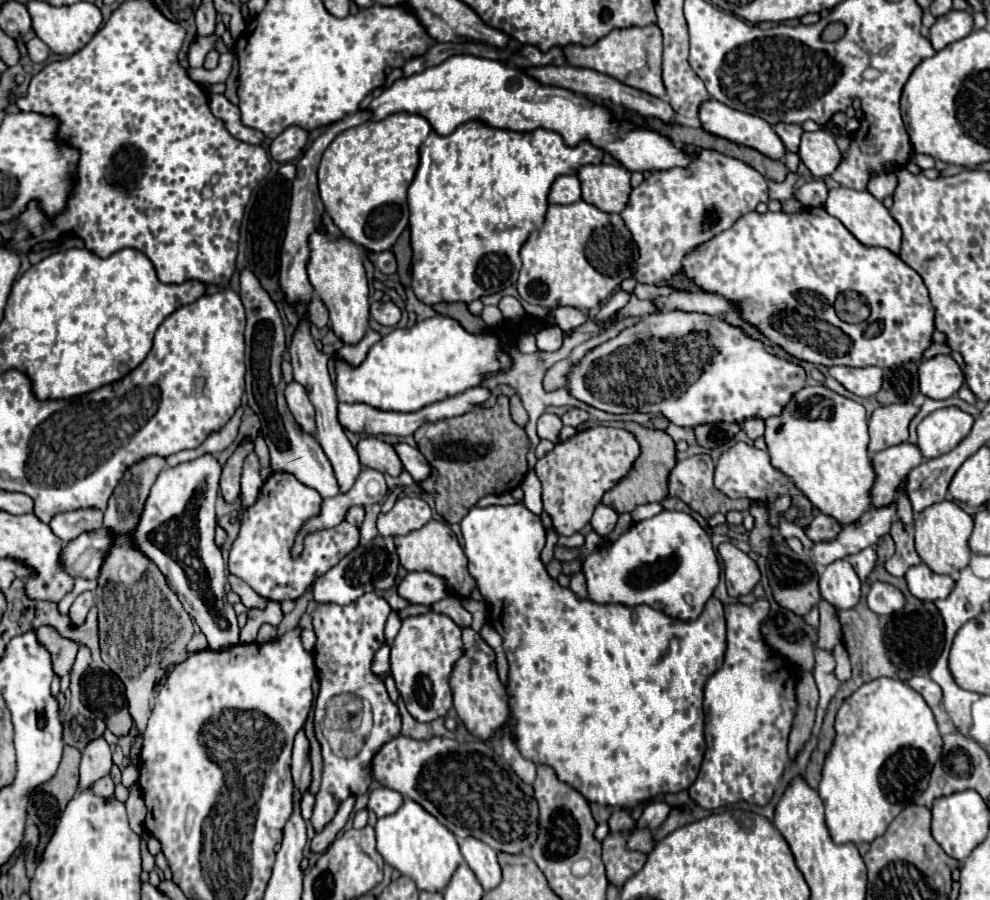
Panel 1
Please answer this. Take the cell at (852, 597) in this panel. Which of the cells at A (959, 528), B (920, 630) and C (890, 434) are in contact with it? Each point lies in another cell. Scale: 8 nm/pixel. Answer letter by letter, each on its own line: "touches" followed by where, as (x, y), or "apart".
A: apart
B: touches (854, 605)
C: apart

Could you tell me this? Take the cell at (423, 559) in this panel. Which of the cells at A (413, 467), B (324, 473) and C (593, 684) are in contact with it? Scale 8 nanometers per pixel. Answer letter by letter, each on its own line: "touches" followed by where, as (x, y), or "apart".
A: apart
B: apart
C: touches (467, 566)

